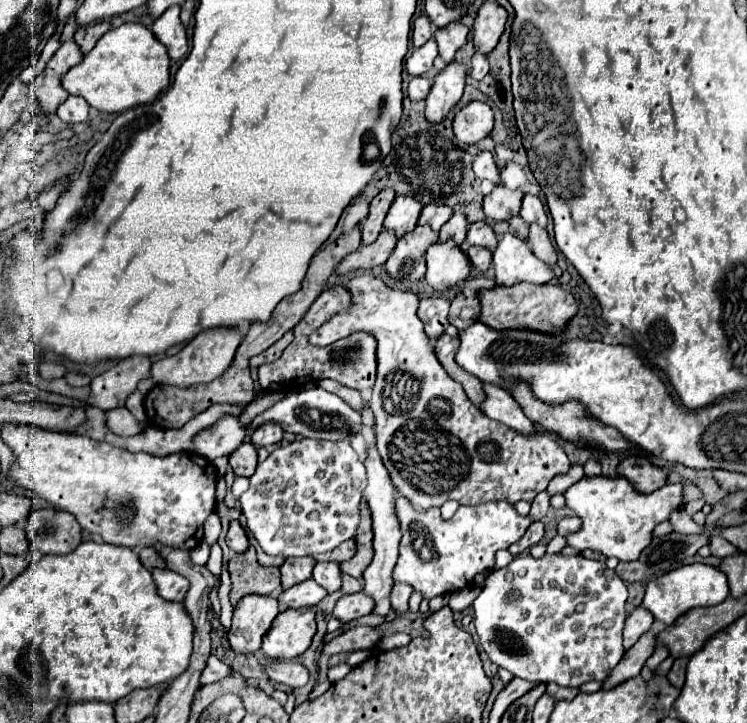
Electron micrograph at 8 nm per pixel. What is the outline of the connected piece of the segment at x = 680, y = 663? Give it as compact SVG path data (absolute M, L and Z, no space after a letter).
M687 657L683 659L675 659L675 663L673 663L673 667L671 667L671 671L667 673L667 679L671 681L671 685L675 685L675 687L683 687L683 683L685 683L685 667L687 667Z

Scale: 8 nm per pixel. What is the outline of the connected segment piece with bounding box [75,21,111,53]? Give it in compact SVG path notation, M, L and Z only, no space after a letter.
M107 21L101 23L93 23L87 27L79 27L75 31L75 43L81 47L83 53L89 53L93 49L93 45L111 29L111 25Z

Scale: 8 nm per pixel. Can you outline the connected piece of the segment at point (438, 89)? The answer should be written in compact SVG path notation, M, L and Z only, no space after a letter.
M451 61L439 75L435 75L431 91L427 95L427 119L429 121L441 121L461 99L463 87L465 87L465 75L467 67L463 63Z

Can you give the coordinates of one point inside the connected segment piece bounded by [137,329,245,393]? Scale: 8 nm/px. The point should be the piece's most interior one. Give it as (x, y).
(207, 356)

